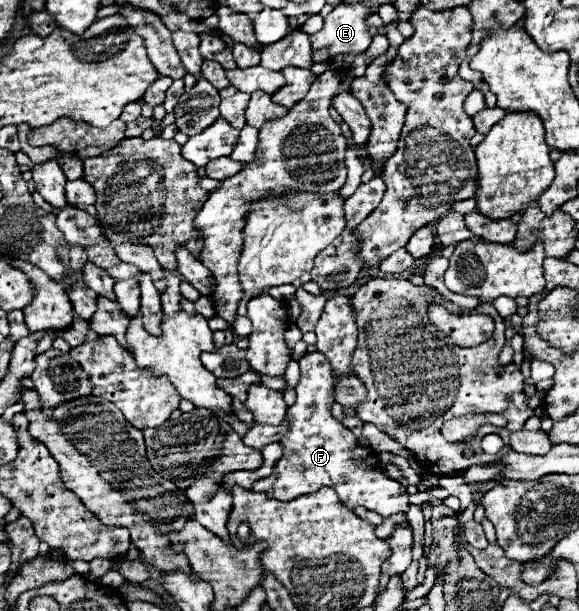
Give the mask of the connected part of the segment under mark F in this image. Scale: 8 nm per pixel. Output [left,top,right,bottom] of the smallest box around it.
[267,351,409,517]

